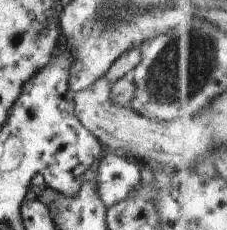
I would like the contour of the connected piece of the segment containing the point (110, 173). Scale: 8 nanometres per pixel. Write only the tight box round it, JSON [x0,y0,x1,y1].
[96,151,141,206]

